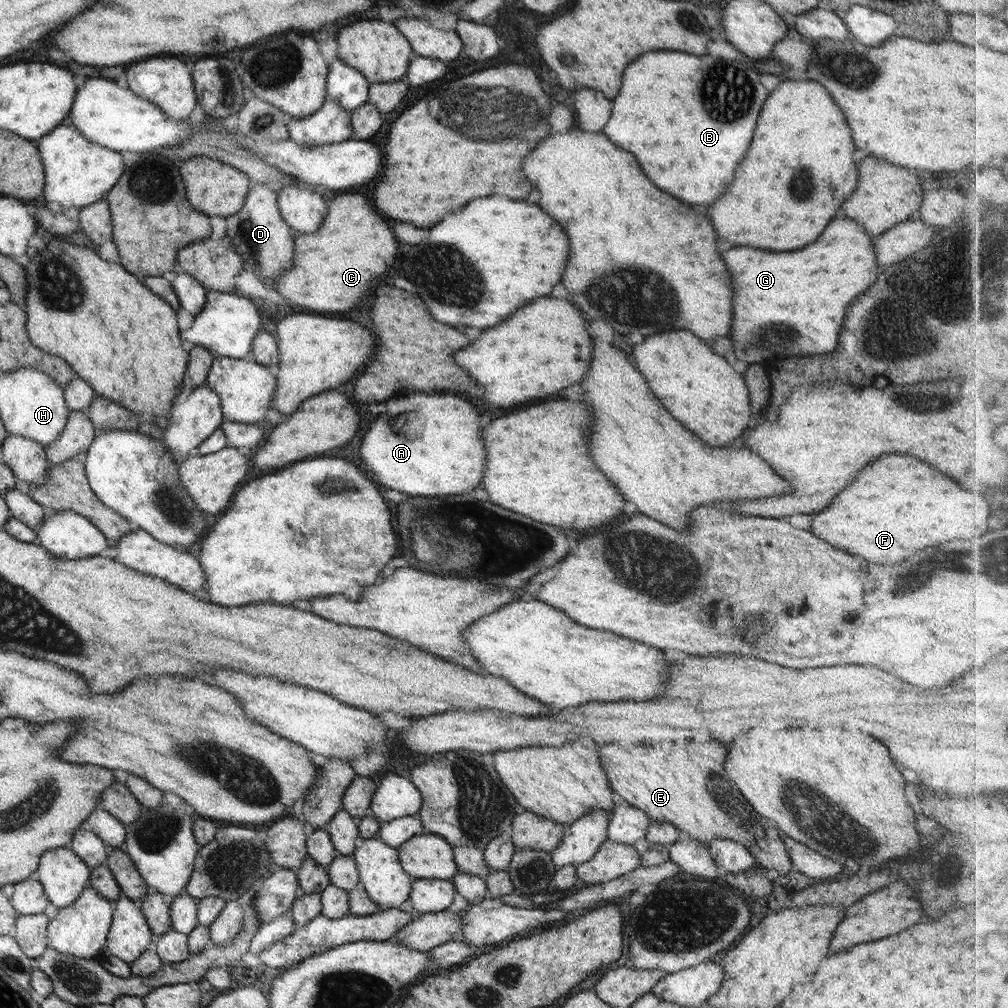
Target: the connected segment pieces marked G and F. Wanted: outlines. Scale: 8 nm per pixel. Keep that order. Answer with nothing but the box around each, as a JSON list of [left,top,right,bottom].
[[722,218,878,364],[812,454,992,564]]

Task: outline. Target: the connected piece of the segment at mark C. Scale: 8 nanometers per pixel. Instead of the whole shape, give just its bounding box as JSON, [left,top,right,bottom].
[273,194,398,312]

